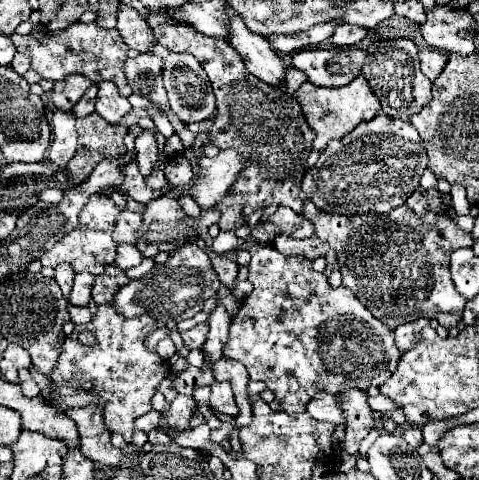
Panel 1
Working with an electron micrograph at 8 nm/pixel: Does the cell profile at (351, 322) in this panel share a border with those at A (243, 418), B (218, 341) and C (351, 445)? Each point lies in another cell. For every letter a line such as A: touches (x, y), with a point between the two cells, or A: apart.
A: touches (240, 362)
B: touches (227, 337)
C: touches (350, 389)

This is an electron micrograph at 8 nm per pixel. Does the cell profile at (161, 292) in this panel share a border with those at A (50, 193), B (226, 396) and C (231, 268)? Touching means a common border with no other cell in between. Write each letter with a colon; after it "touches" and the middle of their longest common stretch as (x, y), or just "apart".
A: apart
B: apart
C: touches (214, 271)

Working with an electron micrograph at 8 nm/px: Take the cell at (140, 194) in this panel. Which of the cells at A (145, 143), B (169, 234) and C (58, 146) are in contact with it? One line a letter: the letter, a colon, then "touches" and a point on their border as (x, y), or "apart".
A: touches (138, 169)
B: touches (159, 195)
C: apart

